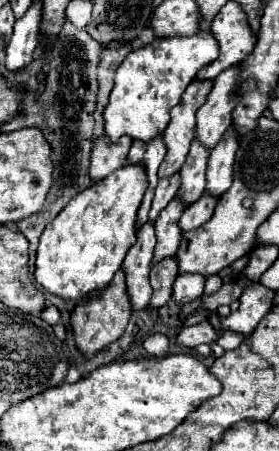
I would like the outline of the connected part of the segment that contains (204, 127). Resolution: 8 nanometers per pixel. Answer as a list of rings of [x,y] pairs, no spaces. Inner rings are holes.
[[[240,66],[224,70],[216,80],[214,88],[208,94],[206,102],[196,112],[196,140],[212,150],[224,132],[232,124],[232,110],[238,102],[234,96],[234,86],[240,80]]]

